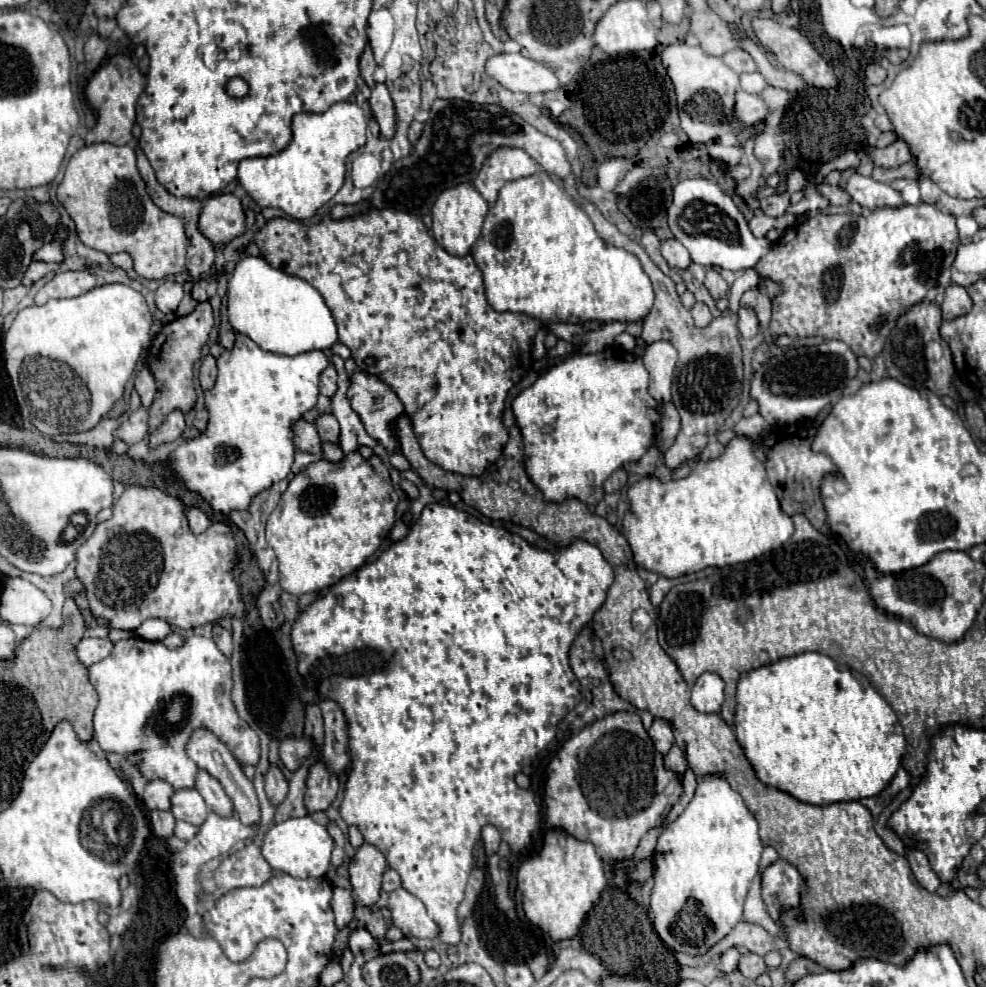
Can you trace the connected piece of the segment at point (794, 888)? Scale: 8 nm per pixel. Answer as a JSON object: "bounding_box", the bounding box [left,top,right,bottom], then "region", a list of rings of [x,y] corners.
{"bounding_box":[762,860,806,922],"region":[[[784,860],[774,862],[762,874],[762,898],[776,922],[780,920],[780,912],[784,908],[800,904],[800,894],[804,892],[804,888],[806,886],[800,872]]]}

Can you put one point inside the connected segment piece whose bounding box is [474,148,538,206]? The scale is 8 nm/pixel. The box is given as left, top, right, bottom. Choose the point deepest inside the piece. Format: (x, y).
(506, 164)

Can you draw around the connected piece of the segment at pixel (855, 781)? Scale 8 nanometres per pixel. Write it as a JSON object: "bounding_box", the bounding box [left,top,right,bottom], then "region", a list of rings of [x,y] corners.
{"bounding_box":[736,652,906,804],"region":[[[804,652],[744,674],[736,692],[736,738],[760,782],[808,804],[834,804],[880,794],[894,778],[906,740],[890,704],[854,670],[838,668],[830,656]]]}

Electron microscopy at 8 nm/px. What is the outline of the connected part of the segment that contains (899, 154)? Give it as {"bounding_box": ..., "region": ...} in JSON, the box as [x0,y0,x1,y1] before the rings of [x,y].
{"bounding_box":[870,140,912,168],"region":[[[896,140],[894,144],[890,144],[886,148],[870,148],[870,158],[876,166],[898,168],[904,162],[908,162],[912,156],[910,156],[908,146],[902,140]]]}

